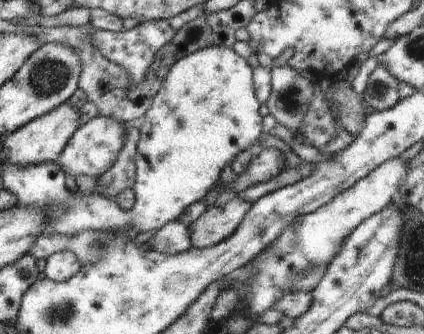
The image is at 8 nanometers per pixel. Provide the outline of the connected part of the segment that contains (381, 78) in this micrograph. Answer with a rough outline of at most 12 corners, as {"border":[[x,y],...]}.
{"border":[[382,64],[361,97],[376,112],[399,99],[399,81]]}

